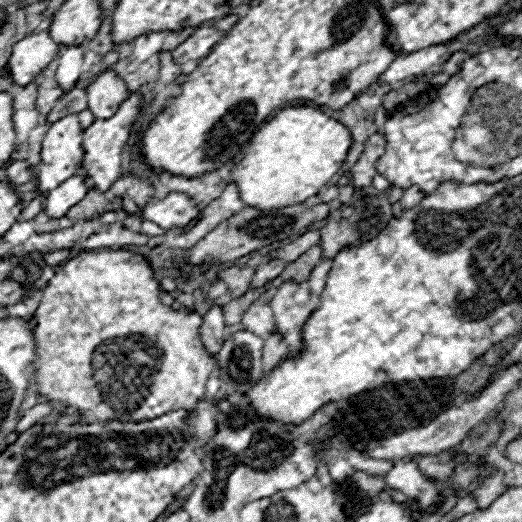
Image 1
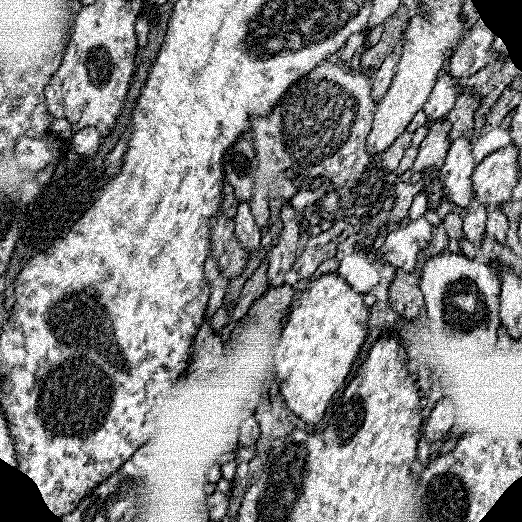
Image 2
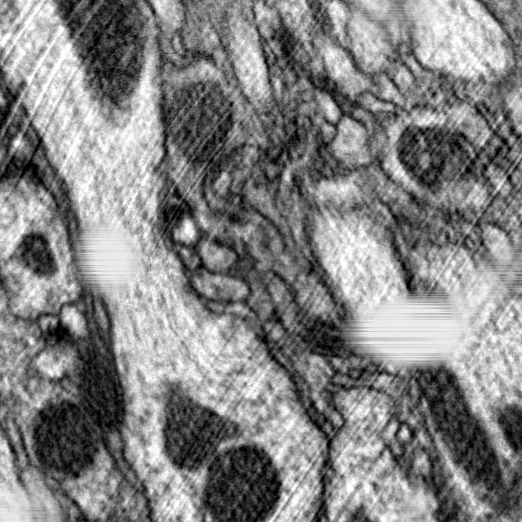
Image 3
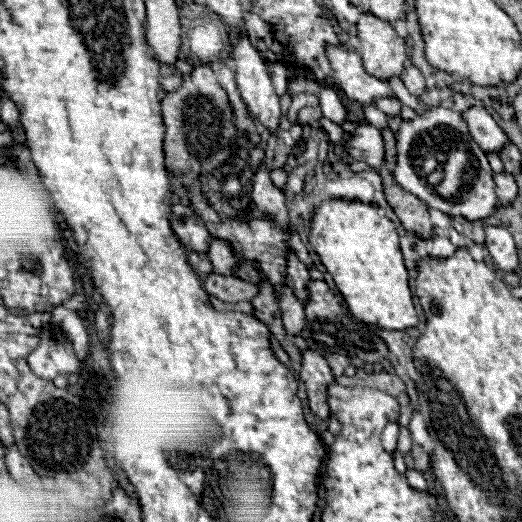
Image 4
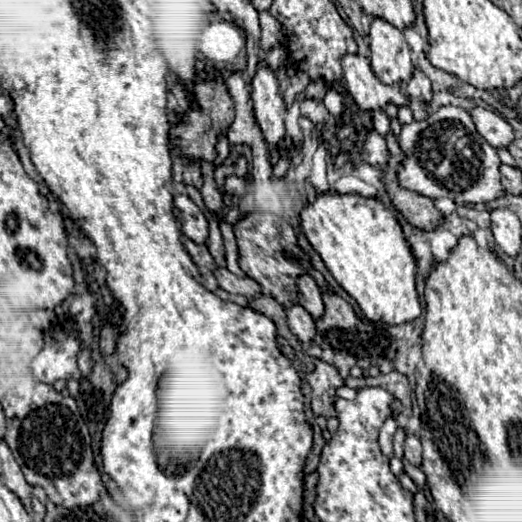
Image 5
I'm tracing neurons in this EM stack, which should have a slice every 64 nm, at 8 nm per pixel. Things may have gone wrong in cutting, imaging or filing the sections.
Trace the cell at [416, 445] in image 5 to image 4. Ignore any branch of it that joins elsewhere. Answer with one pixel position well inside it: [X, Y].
[422, 460]

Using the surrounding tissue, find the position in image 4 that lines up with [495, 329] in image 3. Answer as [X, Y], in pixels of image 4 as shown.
[495, 332]

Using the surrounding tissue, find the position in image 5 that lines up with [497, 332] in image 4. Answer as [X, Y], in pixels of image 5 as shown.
[493, 316]

